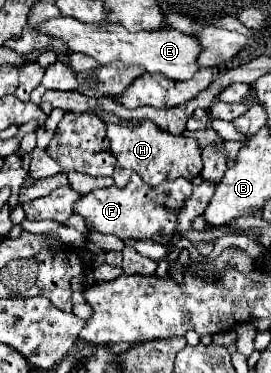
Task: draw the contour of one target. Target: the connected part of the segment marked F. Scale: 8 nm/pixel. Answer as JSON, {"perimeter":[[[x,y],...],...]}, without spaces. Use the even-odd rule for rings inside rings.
{"perimeter":[[[133,173],[125,187],[111,185],[83,195],[75,203],[75,213],[85,217],[89,229],[111,233],[121,239],[151,239],[167,245],[175,237],[179,211],[185,205],[191,191],[193,191],[193,183],[185,177],[151,187],[139,177],[139,173]]]}

